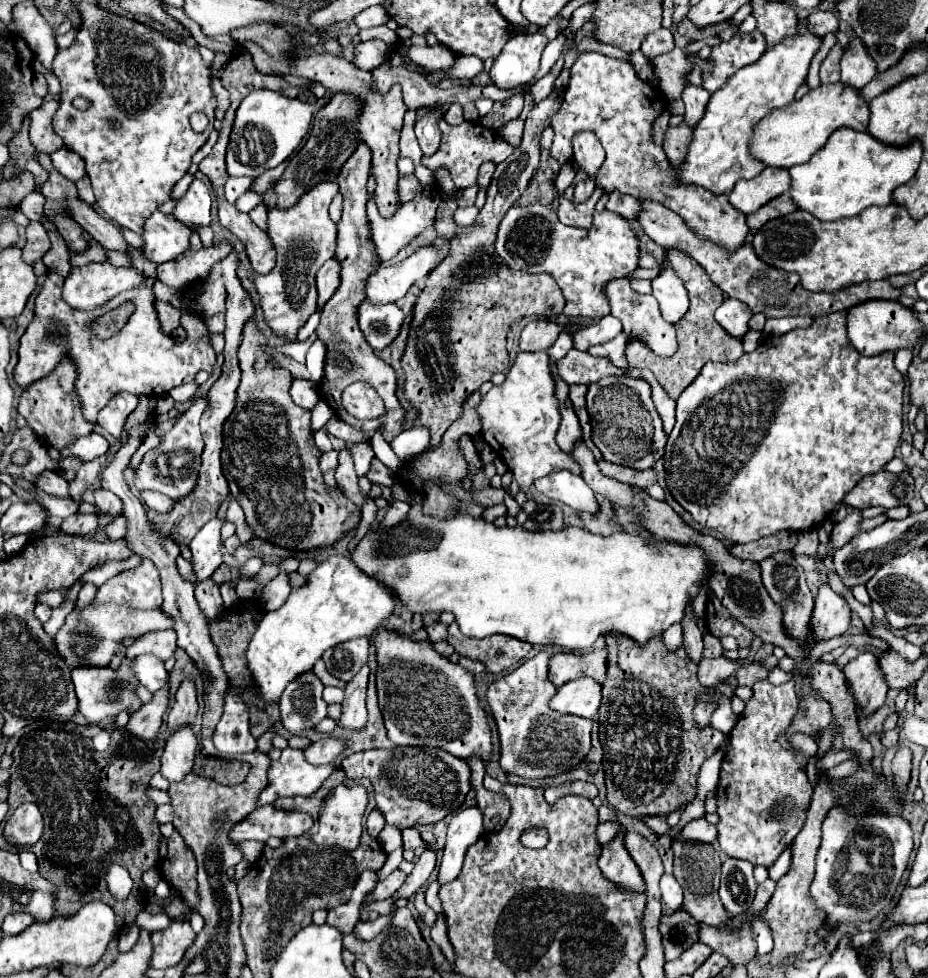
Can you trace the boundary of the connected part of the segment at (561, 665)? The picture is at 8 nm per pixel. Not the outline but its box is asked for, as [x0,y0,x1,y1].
[548,648,608,686]

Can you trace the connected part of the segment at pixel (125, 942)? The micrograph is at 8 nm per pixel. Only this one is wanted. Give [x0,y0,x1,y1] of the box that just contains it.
[118,924,140,952]

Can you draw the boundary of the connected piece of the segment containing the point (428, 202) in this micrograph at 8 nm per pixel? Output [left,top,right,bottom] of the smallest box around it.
[366,190,442,262]

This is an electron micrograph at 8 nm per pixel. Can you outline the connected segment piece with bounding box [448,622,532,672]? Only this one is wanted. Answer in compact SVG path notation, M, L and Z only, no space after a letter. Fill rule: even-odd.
M456 622L448 626L448 642L460 656L484 662L486 672L504 672L526 658L532 650L532 644L516 640L512 636L492 634L484 640L464 636Z

